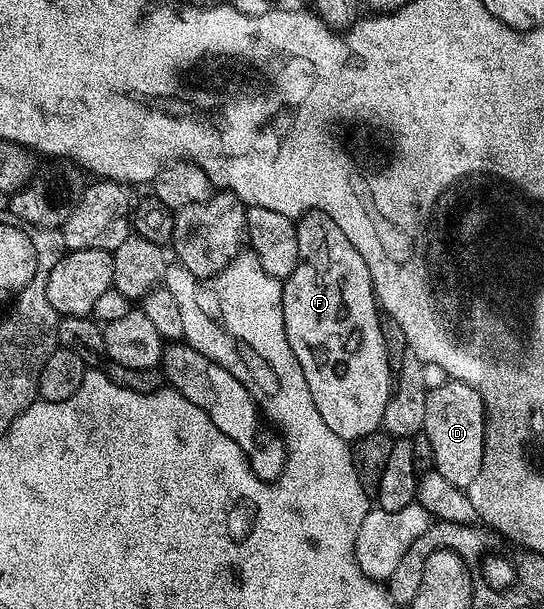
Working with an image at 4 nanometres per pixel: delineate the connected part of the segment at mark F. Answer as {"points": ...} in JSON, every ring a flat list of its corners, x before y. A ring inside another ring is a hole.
{"points":[[313,208,303,215,296,222,296,239,298,240,296,267,294,272,283,279,282,282,284,287,282,292,282,316,286,324,286,336,290,340,290,348,294,348,294,356,298,356,298,364,302,364,302,378,306,380,308,385,308,394,314,396,314,405,322,415,322,420,326,420,326,428,331,428,337,436,342,436,345,442,354,444,362,436,373,434,375,430,381,429,386,404,388,403,388,395,394,385,393,371,388,371,388,346,384,343,383,332,380,331,382,314,378,309,376,293,372,291,372,281,366,268,366,262,362,260,362,256,358,256,354,244,350,244,350,240,346,240,346,236,342,236,342,228,338,228,338,224,334,224,334,220,330,220,330,216,326,216,326,212]]}

